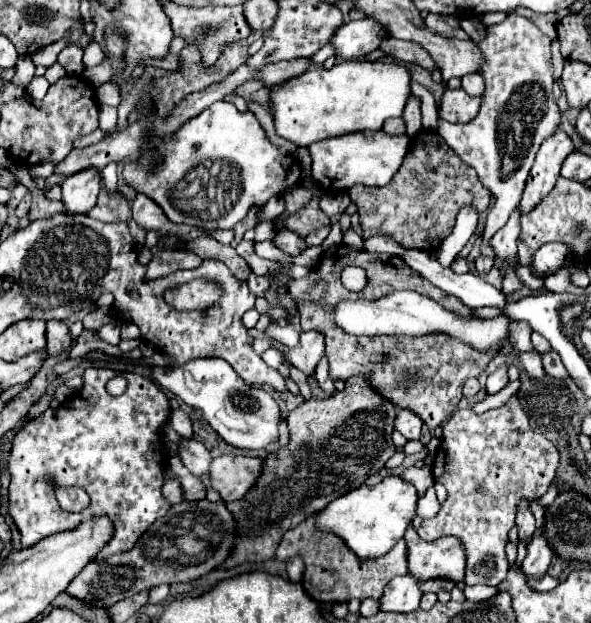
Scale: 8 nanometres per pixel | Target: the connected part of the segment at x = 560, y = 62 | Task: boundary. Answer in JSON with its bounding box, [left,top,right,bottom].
[552,40,564,82]

